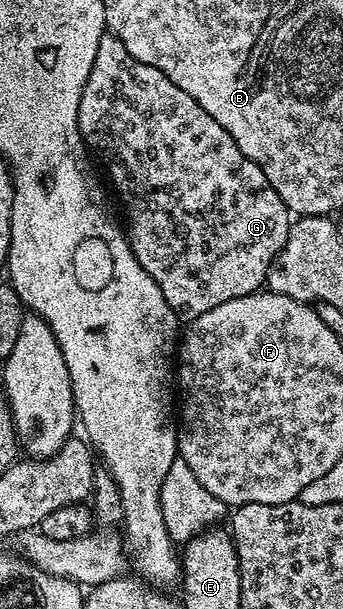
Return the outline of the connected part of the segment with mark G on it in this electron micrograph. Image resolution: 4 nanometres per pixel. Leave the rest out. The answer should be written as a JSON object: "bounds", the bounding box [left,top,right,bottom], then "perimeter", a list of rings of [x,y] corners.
{"bounds":[77,32,292,319],"perimeter":[[[104,32],[103,37],[97,43],[97,59],[93,59],[93,71],[89,71],[89,79],[81,91],[81,107],[77,111],[77,123],[83,136],[83,144],[88,150],[99,152],[99,157],[103,160],[103,165],[107,168],[107,173],[111,176],[111,181],[115,184],[115,189],[119,192],[119,197],[123,200],[123,209],[127,212],[125,220],[125,236],[131,243],[133,255],[137,255],[137,263],[145,267],[147,274],[161,287],[161,295],[165,295],[165,303],[175,312],[180,319],[194,319],[205,315],[205,311],[213,311],[213,307],[221,307],[221,303],[229,303],[229,299],[241,299],[241,295],[260,292],[267,281],[267,272],[275,256],[285,247],[285,239],[291,230],[292,214],[285,207],[281,195],[273,191],[269,179],[265,179],[265,171],[253,163],[233,143],[233,135],[189,95],[189,91],[181,91],[169,75],[165,75],[157,67],[149,63],[141,63],[125,51],[125,43],[121,43],[119,37],[112,33]]]}

